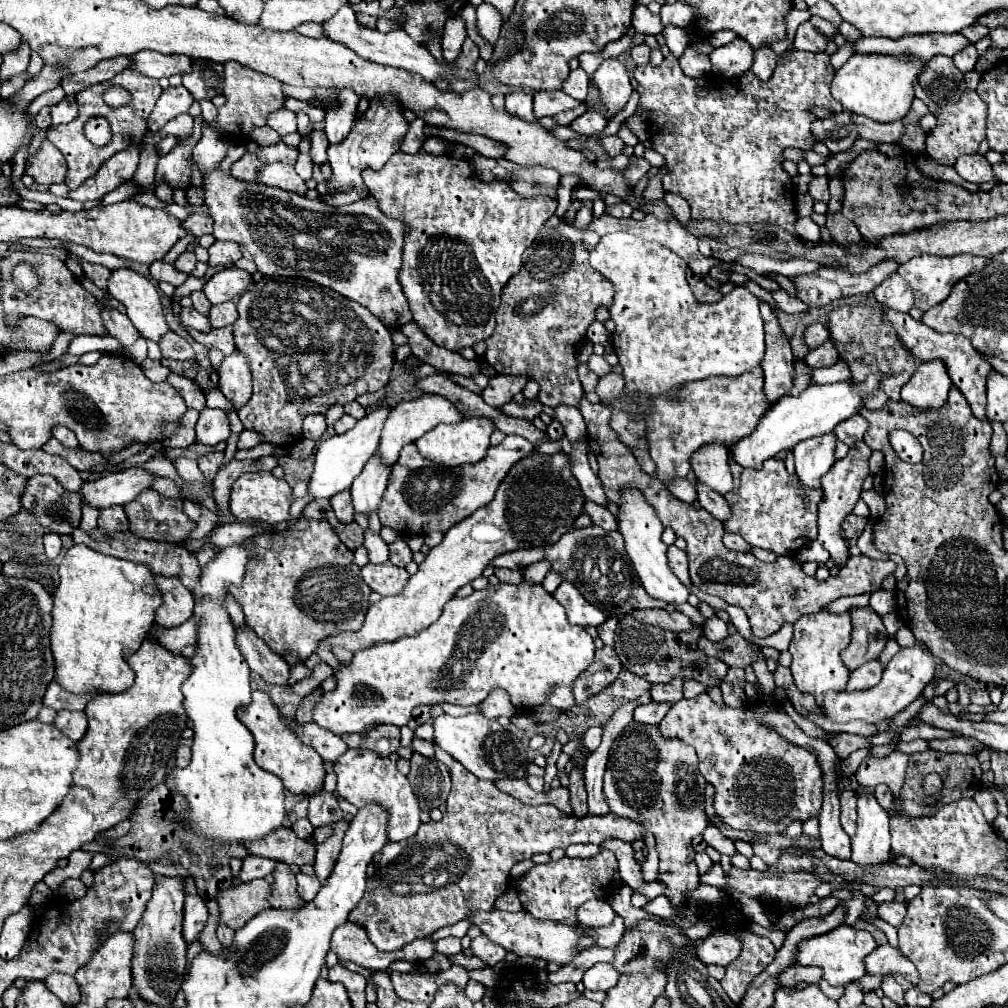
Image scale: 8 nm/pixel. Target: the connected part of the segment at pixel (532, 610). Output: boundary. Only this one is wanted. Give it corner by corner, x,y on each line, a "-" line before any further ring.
488,585
470,597
450,599
440,619
422,633
356,651
352,665
342,665
342,671
336,675
336,689
324,693
318,707
314,707
314,723
336,735
370,731
370,727
384,723
402,727
408,723
410,711
418,705
474,705
482,703
494,687
504,689
518,711
530,711
546,701
566,711
574,705
572,683
592,663
594,651
594,641
586,629
572,625
564,607
542,585

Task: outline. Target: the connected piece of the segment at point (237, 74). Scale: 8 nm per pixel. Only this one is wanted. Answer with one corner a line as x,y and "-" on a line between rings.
228,61
224,65
224,87
226,87
226,103
222,107
218,107
218,117
214,123
208,123
208,127
212,131
218,131
222,135
230,135
230,141
234,141
238,135
246,135
250,137
250,133
256,129
256,127
262,127
266,125
270,113
278,111
284,107
284,101
286,101
286,95
282,91
284,83
270,77
270,75
264,75
264,73
258,73
246,65
240,65
236,61

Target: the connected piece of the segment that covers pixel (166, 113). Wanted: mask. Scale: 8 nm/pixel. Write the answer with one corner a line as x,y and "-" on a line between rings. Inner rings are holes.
182,85
164,89
154,111
148,117
148,129
150,131
162,129
170,119
174,119
180,113
186,113
192,103
194,103
194,97

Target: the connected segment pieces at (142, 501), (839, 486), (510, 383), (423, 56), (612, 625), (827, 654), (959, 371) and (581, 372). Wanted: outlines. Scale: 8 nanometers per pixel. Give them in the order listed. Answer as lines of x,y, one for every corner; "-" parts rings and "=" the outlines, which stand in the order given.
144,491
124,509
130,531
144,539
182,543
196,529
196,523
184,513
180,499
168,499
158,491
=
858,441
850,449
850,453
844,459
836,461
832,465
832,469
822,477
822,503
818,505
818,539
816,541
824,549
828,549
836,567
842,567
846,563
846,559
850,557
846,541
842,537
842,523
844,523
846,515
850,515
850,511
854,509
856,501
860,499
862,483
870,475
868,459
870,459
870,447
864,441
=
494,375
488,387
482,391
482,399
492,407
502,407
504,403
512,401
516,393
520,393
526,385
528,377
510,377
510,375
=
340,7
338,13
328,19
324,25
324,31
326,31
326,37
350,47
352,51
356,51
360,57
364,59
370,59
374,63
382,63
382,65
390,65
390,67
400,67
400,69
406,69
408,73
416,73
420,75
424,81
428,83
434,83
436,79
446,79
450,83
450,91
454,93
464,93
464,91
470,91
470,89
478,89
480,87
480,75
474,75
470,79
460,79
454,75
454,69
456,69
456,63
450,63
450,61
438,61
432,57
432,53
416,43
404,29
396,29
396,31
390,31
390,33
380,33
376,29
362,29
358,23
356,23
356,17
354,17
354,11
352,7
=
608,617
606,623
602,623
598,627
598,637
604,641
604,645
608,647
614,647
614,631
618,627
618,619
616,617
=
820,611
814,615
804,615
794,623
794,639
790,643
792,665
790,671
794,675
794,683
798,691
814,695
816,703
824,705
824,695
828,691
840,691
848,681
848,667
840,659
840,651
848,647
852,633
852,623
848,611
842,615
832,615
828,611
=
886,309
882,313
882,321
888,323
894,331
896,337
902,341
902,345
920,361
932,361
932,359
942,359
946,363
948,375
952,383
962,391
966,401
972,407
972,413
978,419
986,419
986,379
992,371
992,365
986,361
986,357
972,347
972,343
964,335
954,335
954,333
936,333
930,327
926,327
922,321
914,321
908,313
900,313
894,309
=
579,364
577,367
578,378
585,393
595,391
599,378
593,373
587,365

